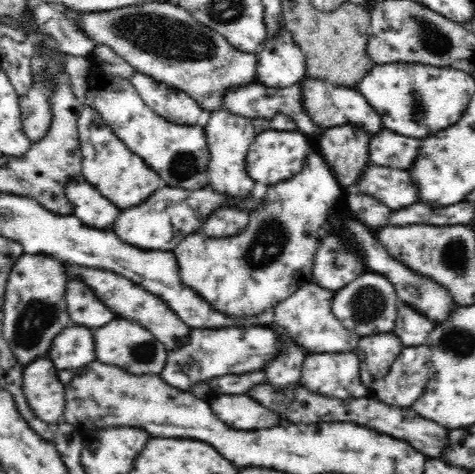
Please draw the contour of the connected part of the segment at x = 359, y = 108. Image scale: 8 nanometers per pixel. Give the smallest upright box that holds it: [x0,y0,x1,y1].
[299,75,382,134]

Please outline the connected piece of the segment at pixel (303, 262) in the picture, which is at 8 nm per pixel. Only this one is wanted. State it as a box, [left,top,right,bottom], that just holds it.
[173,138,345,320]

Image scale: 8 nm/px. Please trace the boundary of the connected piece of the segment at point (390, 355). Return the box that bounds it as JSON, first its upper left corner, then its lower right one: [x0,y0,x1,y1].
[357,333,404,378]

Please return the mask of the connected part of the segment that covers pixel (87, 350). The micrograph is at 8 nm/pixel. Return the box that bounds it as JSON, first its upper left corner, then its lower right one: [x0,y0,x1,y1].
[50,326,94,370]

